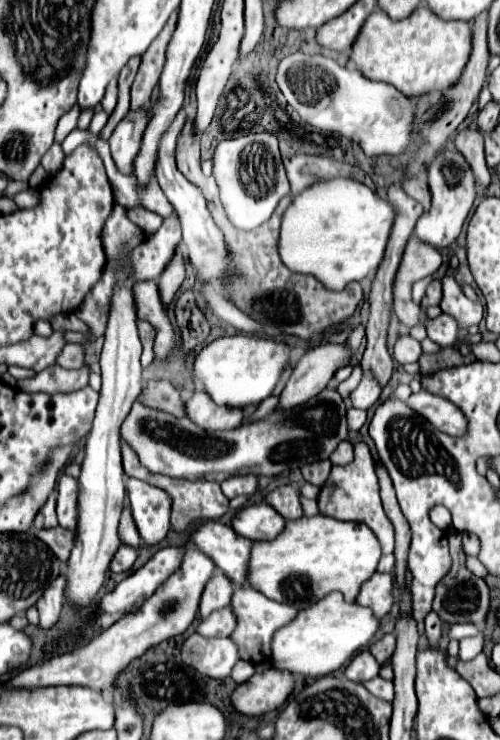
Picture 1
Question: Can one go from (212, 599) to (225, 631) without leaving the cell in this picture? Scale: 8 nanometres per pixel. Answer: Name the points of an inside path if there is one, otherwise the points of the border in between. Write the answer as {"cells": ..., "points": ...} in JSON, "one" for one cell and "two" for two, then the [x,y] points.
{"cells":"two","points":[[201,619],[209,617],[209,614],[216,612],[218,609],[225,609],[226,607],[230,606]]}

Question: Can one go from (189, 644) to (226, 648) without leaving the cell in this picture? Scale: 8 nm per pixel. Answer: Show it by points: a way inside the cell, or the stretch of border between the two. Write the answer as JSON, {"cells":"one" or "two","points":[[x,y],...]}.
{"cells":"one","points":[[208,642]]}

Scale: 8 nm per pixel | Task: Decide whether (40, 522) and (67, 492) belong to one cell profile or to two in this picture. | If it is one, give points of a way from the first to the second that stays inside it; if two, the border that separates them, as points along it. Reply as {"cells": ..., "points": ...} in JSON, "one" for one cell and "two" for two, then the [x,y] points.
{"cells":"two","points":[[56,490],[57,505],[55,510],[57,513],[57,520],[59,526]]}

